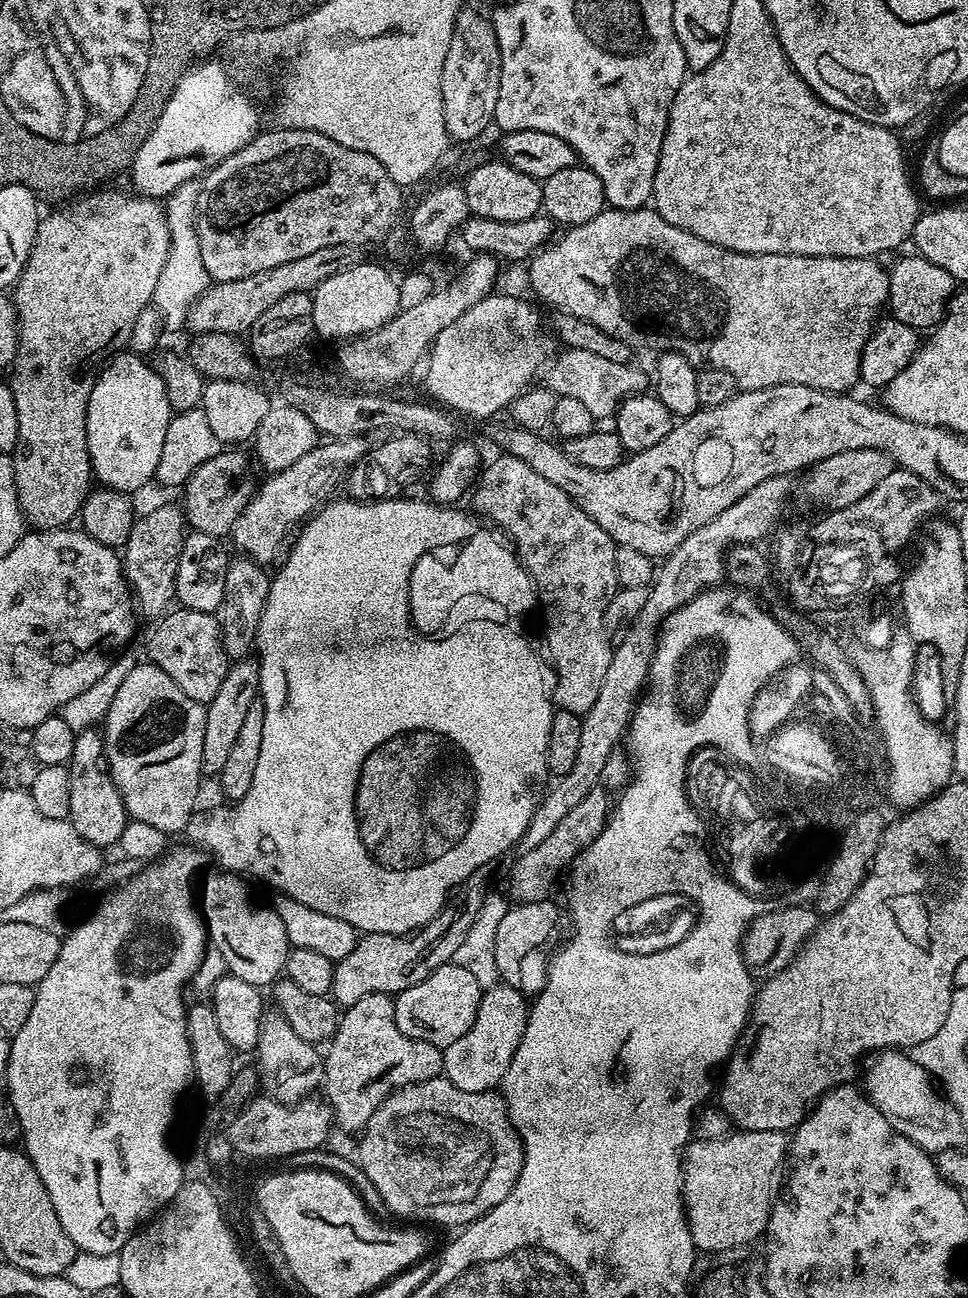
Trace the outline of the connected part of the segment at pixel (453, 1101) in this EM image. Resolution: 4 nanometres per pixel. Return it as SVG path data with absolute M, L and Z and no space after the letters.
M443 1074L389 1094L382 1106L374 1110L358 1139L360 1145L356 1148L355 1159L377 1187L389 1213L397 1212L412 1220L429 1220L432 1224L467 1226L480 1219L514 1190L524 1161L524 1144L510 1122L503 1095L496 1090L458 1090Z

